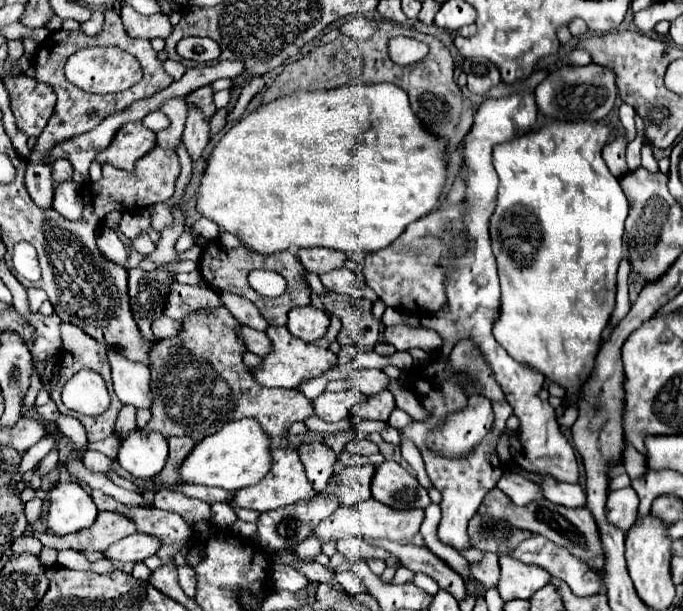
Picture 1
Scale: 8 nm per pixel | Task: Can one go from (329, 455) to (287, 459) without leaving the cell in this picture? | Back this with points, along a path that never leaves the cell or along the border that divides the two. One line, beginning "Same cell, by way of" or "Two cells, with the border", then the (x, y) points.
Two cells, with the border (296, 448), (301, 464), (303, 464), (305, 469), (307, 480), (311, 483), (316, 494)

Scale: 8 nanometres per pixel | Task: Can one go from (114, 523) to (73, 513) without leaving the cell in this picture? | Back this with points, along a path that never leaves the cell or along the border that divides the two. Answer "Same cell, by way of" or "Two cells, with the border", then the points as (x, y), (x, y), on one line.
Two cells, with the border (47, 531), (48, 533), (65, 537), (67, 534), (90, 528), (97, 519), (98, 511)

